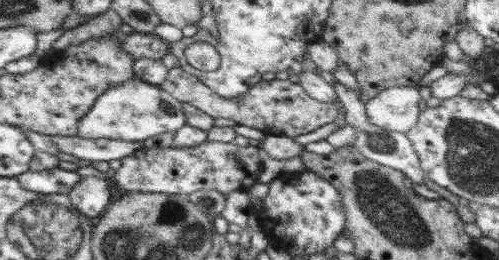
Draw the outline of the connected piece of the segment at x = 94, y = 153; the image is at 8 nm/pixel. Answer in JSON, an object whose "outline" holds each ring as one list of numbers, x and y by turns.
{"outline":[[79,135,50,137,59,152,92,162,121,160,143,149,141,142,129,143,119,139,84,139]]}

